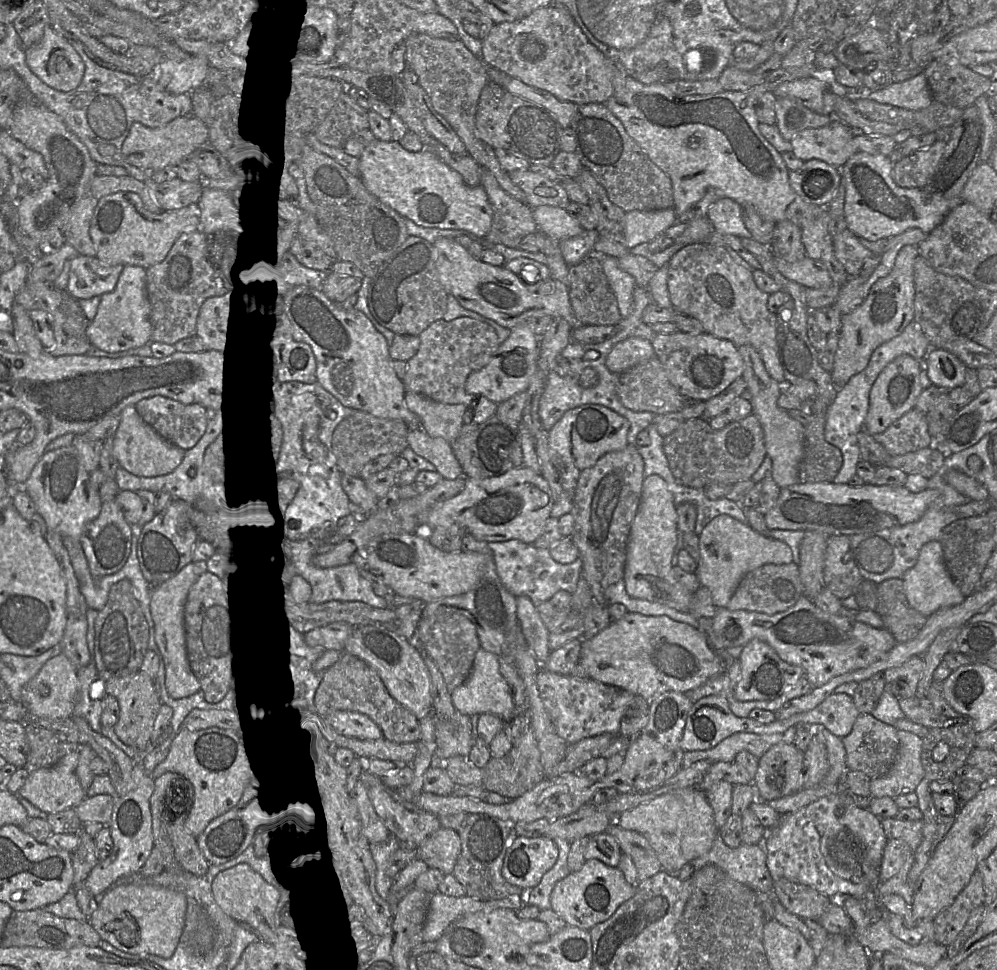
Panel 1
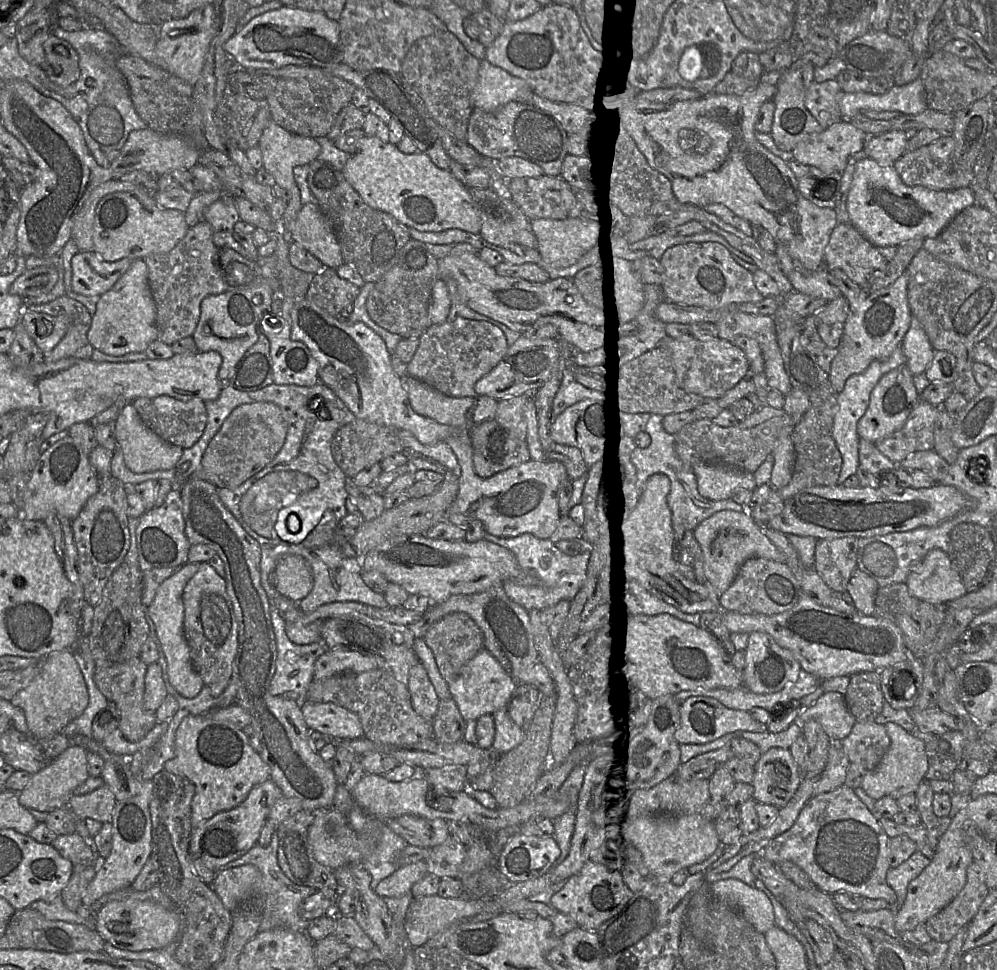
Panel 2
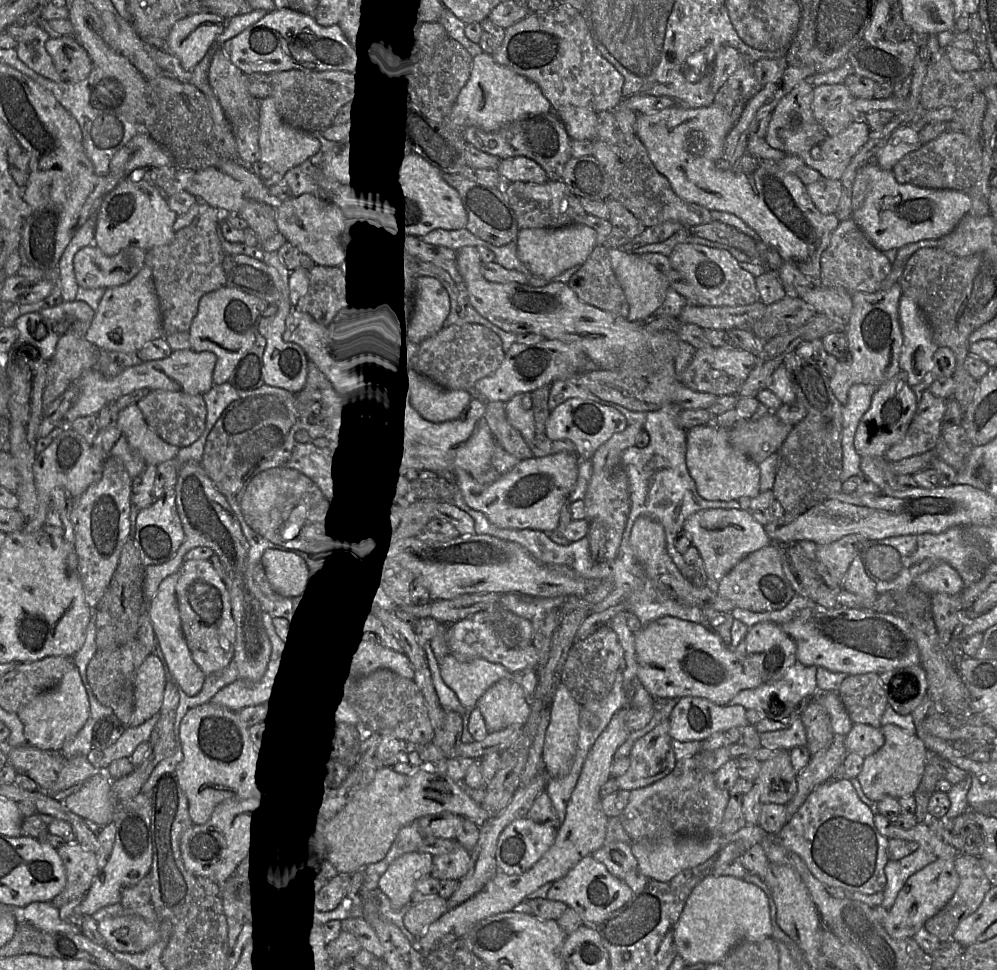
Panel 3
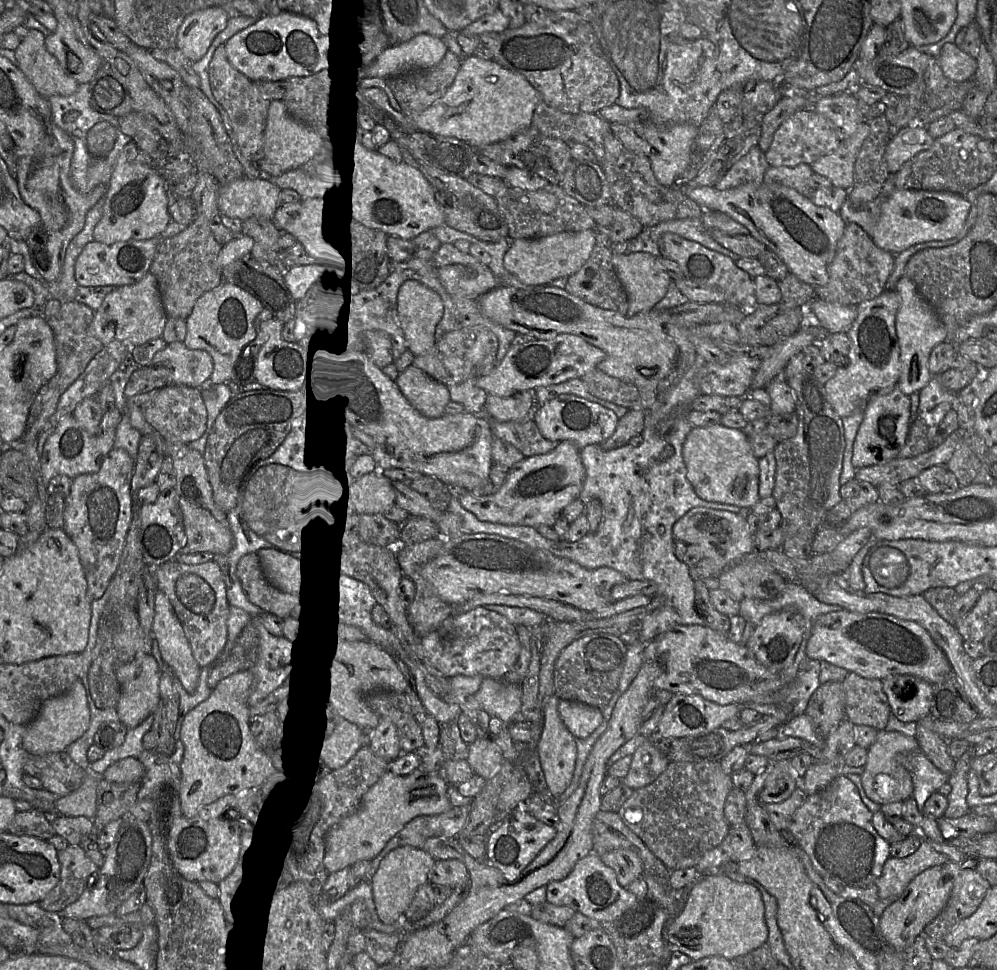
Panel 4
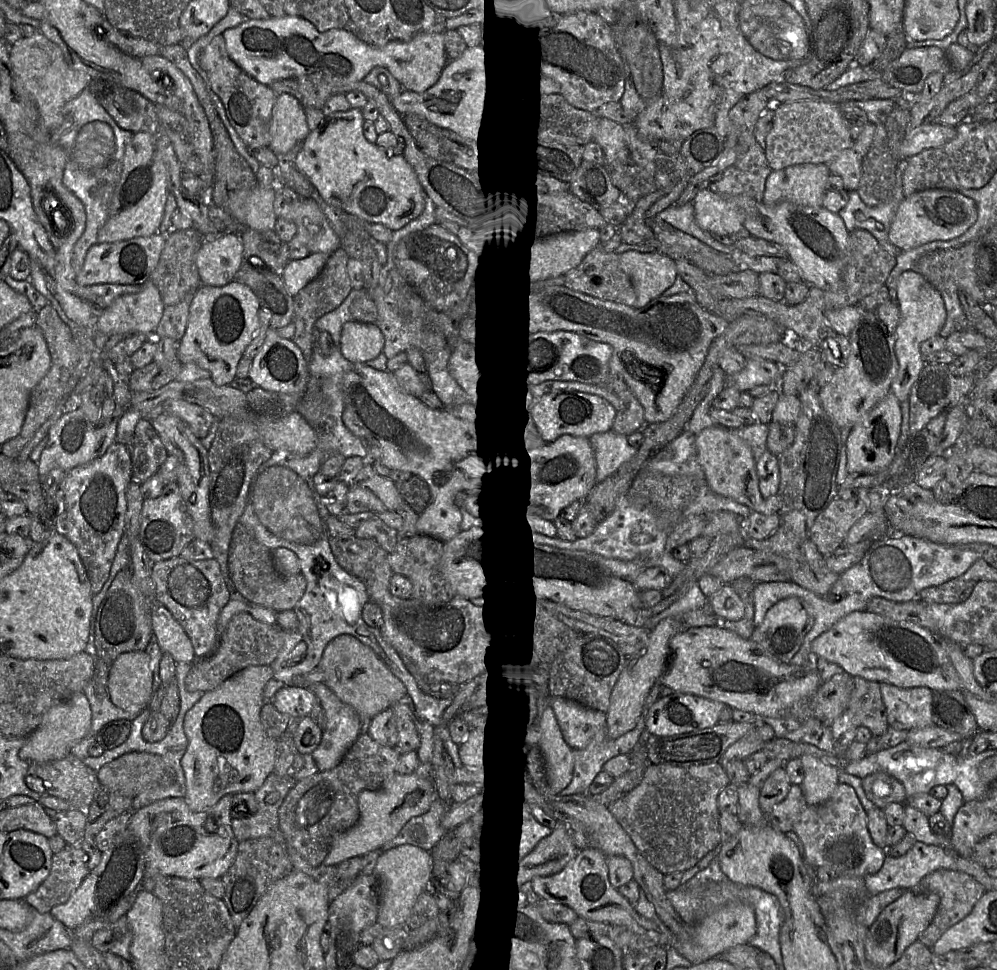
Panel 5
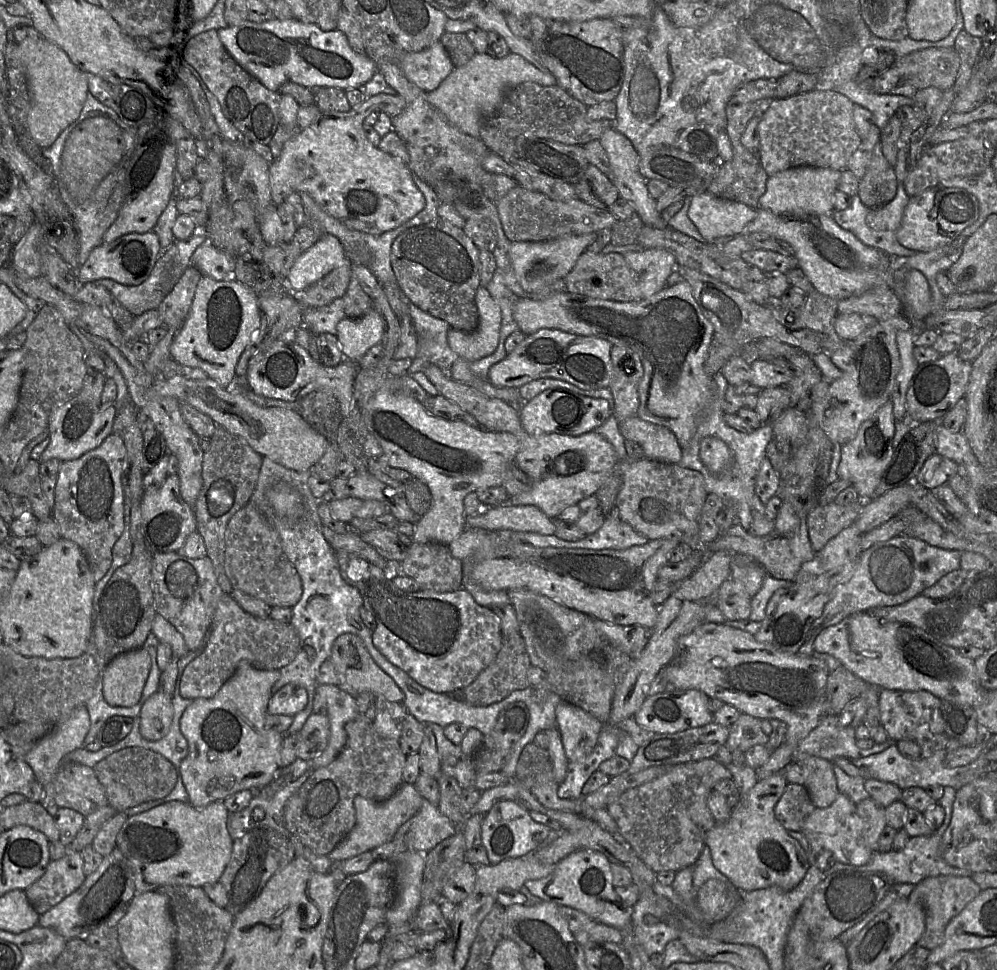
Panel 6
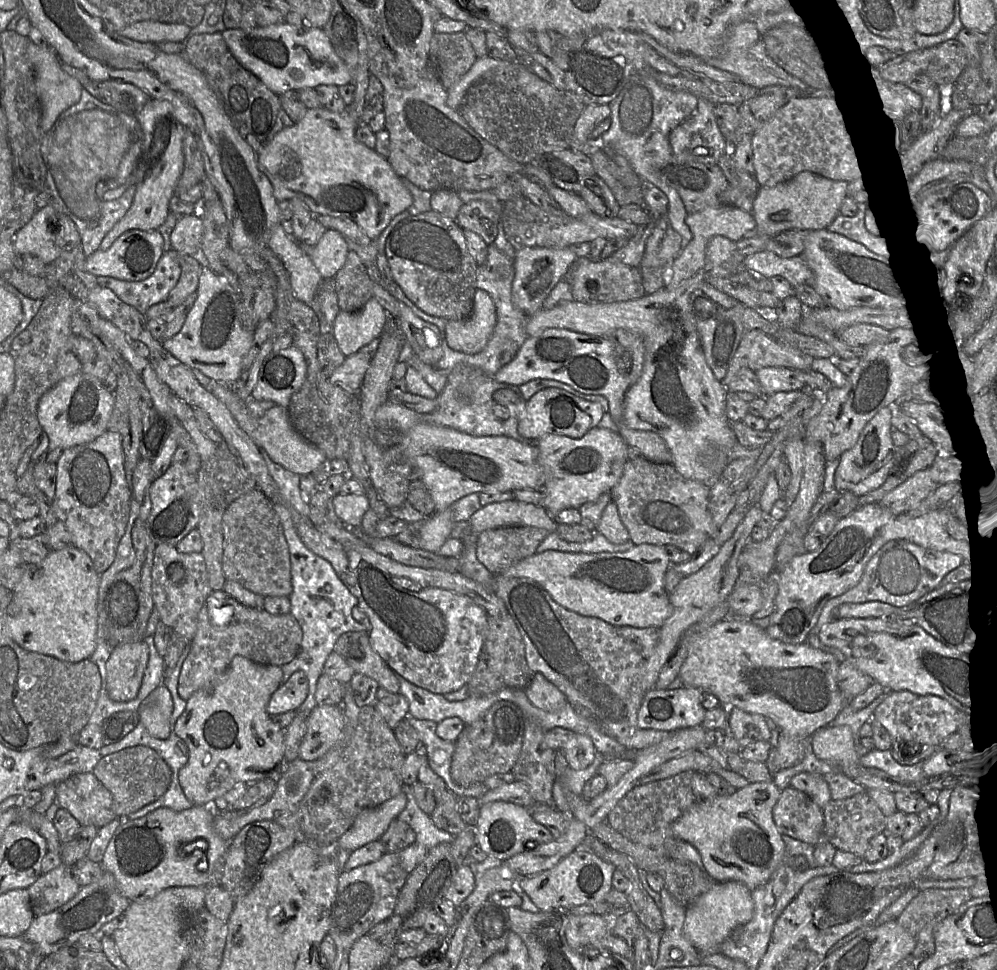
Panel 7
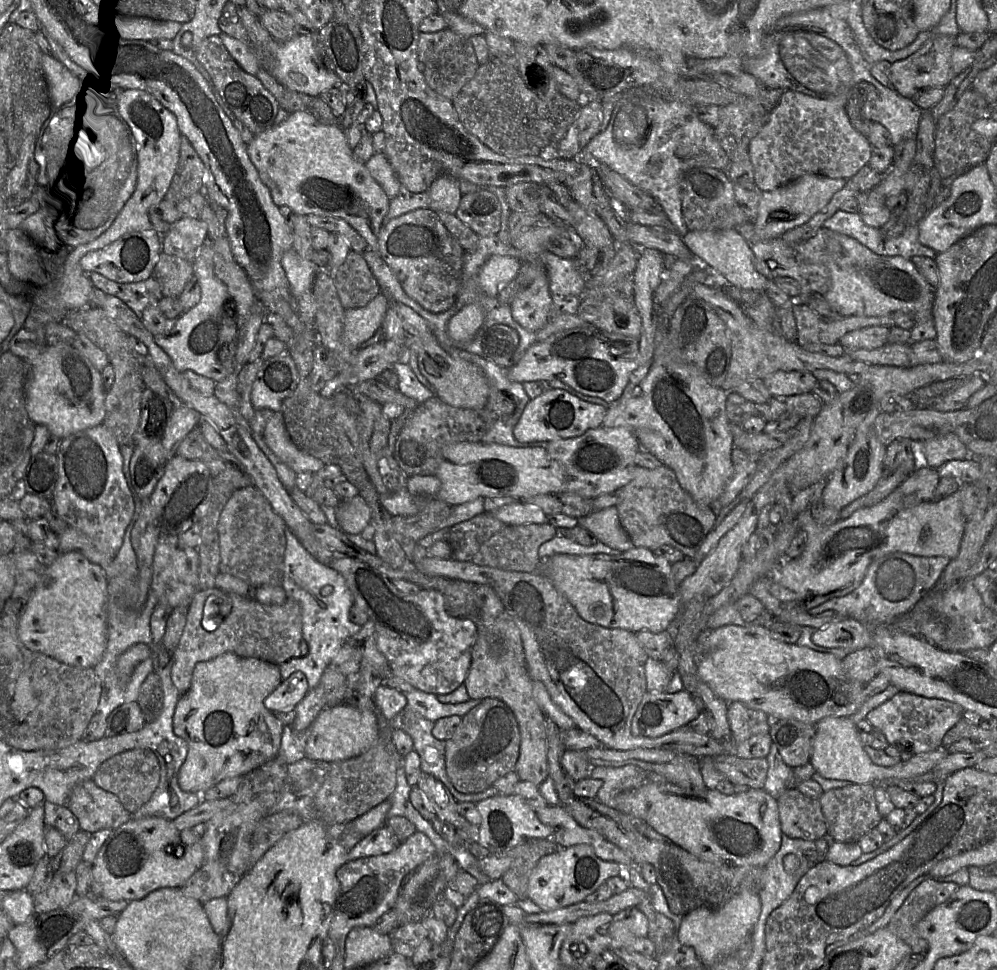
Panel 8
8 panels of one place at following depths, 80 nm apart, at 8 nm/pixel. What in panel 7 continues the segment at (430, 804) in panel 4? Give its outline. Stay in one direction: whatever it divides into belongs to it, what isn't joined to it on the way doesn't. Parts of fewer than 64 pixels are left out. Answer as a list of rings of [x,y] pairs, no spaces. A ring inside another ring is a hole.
[[[401,791],[378,807],[362,810],[348,831],[338,839],[338,847],[353,852],[372,841],[379,840],[391,822],[405,809],[406,804],[407,796]]]

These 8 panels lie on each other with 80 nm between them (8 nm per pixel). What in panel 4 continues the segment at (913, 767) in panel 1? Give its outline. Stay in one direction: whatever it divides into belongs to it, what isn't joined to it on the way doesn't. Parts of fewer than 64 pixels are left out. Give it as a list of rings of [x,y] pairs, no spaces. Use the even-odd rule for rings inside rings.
[[[878,731],[876,741],[868,748],[864,771],[861,775],[866,796],[880,806],[892,802],[904,802],[914,791],[911,773],[904,765],[905,755],[919,750],[916,737],[908,737],[897,731]]]

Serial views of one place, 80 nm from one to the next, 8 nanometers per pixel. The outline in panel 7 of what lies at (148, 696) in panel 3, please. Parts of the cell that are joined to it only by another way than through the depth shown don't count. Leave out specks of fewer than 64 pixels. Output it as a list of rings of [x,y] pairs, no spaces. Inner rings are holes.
[[[144,641],[115,646],[106,664],[106,689],[115,702],[128,702],[139,693],[148,665],[149,648]]]

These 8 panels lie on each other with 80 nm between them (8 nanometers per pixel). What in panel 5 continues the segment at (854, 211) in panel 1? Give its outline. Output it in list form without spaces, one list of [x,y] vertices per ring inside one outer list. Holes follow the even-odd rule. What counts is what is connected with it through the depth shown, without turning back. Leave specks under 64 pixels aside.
[[[923,190],[906,196],[900,203],[889,229],[890,242],[901,249],[910,250],[932,241],[947,241],[962,235],[977,219],[975,202],[949,190]]]

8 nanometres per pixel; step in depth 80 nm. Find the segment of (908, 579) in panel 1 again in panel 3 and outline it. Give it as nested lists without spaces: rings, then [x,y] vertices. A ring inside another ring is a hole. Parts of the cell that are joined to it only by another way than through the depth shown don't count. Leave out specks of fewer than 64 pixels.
[[[944,562],[919,575],[914,581],[914,587],[929,595],[955,595],[965,588],[959,573]]]

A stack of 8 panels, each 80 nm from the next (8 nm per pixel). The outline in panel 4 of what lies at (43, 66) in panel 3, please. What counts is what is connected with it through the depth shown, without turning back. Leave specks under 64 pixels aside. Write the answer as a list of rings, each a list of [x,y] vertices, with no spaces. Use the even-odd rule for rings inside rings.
[[[29,29],[15,49],[17,67],[44,97],[71,95],[79,83],[67,75],[55,56],[46,49],[46,36],[37,29]]]

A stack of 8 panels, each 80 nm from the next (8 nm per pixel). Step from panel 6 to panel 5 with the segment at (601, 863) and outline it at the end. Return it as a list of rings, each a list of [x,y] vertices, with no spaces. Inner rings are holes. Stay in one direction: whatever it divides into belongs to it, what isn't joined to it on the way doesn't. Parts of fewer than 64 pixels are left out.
[[[597,848],[579,850],[559,873],[536,880],[529,887],[546,901],[570,907],[579,917],[628,928],[635,934],[645,937],[644,944],[647,947],[659,944],[659,934],[653,931],[658,929],[654,922],[639,915],[634,905],[611,885],[606,855]]]

